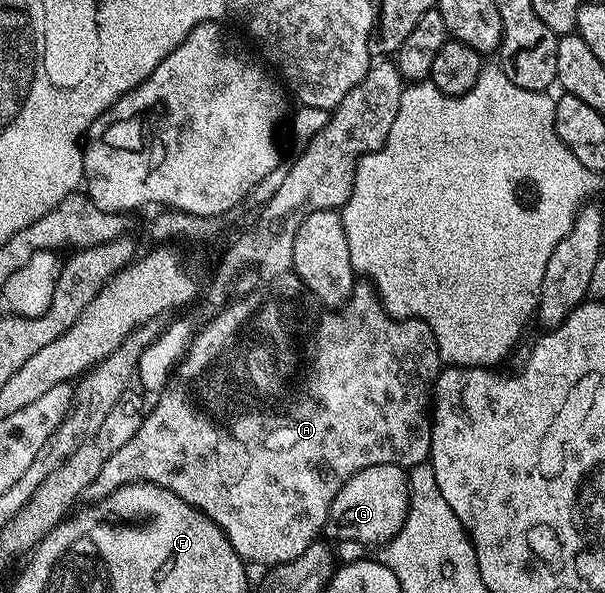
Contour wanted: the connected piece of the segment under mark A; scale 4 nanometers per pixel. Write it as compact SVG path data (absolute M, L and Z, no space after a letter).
M296 273L281 274L276 278L270 278L262 283L258 288L254 289L250 294L244 298L235 297L233 301L222 307L222 310L210 322L207 322L201 330L195 334L193 340L190 342L189 348L186 350L186 355L183 356L181 362L174 367L174 373L171 374L170 379L166 381L166 387L156 395L153 399L154 407L145 411L140 428L134 436L122 448L116 452L112 452L112 456L108 456L108 460L104 464L104 468L100 472L100 476L96 476L94 485L92 487L95 495L101 496L104 494L111 494L113 490L120 486L127 486L129 482L151 482L157 486L168 488L172 492L176 492L176 496L180 496L188 504L192 504L198 510L203 510L209 518L214 521L219 528L224 532L224 536L228 536L228 540L232 544L242 561L247 564L255 562L258 566L268 566L267 568L277 568L284 565L286 562L294 561L302 553L305 552L311 543L315 541L323 533L323 526L329 518L329 509L332 505L333 497L336 496L342 485L356 472L361 469L368 468L370 465L390 464L403 466L409 468L412 466L421 466L429 459L430 456L430 423L432 421L431 415L428 411L432 406L432 391L434 383L438 381L440 371L443 369L444 363L442 357L438 355L438 345L436 344L436 336L432 332L432 328L428 328L428 324L423 322L420 318L394 318L382 306L382 299L378 297L373 285L362 284L355 285L350 297L344 301L339 308L327 307L307 289L303 281L299 279Z

